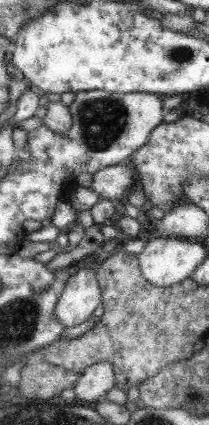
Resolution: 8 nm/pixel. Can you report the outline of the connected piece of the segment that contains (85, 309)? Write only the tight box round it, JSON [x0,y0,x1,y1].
[54,269,101,328]

